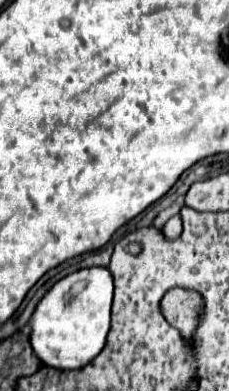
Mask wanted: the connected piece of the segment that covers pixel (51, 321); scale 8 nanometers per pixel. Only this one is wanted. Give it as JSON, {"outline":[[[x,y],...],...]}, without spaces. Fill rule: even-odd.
{"outline":[[[107,267],[81,269],[57,281],[33,313],[31,345],[35,355],[45,365],[63,371],[85,367],[106,343],[111,299],[113,277]]]}

